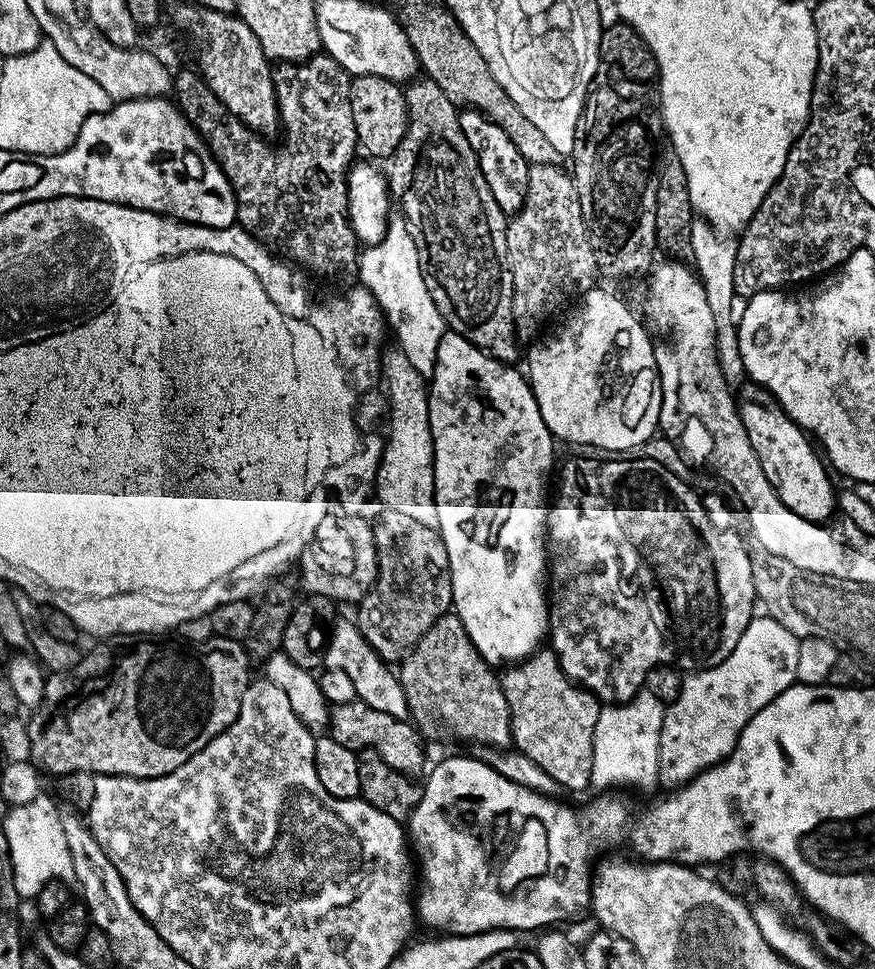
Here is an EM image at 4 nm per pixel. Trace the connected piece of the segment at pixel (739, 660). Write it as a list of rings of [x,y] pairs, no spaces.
[[[767,614],[757,615],[746,626],[742,638],[738,638],[738,646],[718,666],[701,668],[684,676],[682,694],[672,704],[667,705],[662,722],[661,741],[658,742],[659,783],[665,789],[672,790],[686,784],[706,768],[713,768],[721,760],[731,756],[742,730],[782,690],[797,683],[798,650],[801,637],[790,634],[786,626],[782,626],[774,617]]]

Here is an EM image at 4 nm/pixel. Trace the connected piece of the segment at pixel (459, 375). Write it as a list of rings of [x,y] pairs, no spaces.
[[[445,331],[438,342],[437,360],[434,362],[433,374],[428,388],[430,434],[433,436],[433,496],[437,508],[437,524],[435,529],[440,533],[446,546],[446,558],[452,583],[452,608],[454,614],[466,626],[466,634],[470,642],[478,650],[478,654],[489,666],[504,664],[511,666],[521,660],[528,659],[541,647],[540,639],[545,639],[549,631],[548,614],[550,600],[546,595],[546,529],[548,526],[548,510],[550,504],[550,488],[548,492],[548,475],[552,472],[552,431],[542,418],[542,410],[538,410],[538,402],[532,393],[523,371],[515,372],[515,367],[503,364],[501,360],[487,356],[481,348],[474,346],[457,332]]]

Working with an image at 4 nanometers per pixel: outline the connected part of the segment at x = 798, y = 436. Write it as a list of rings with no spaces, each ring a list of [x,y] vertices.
[[[745,383],[739,389],[738,400],[742,426],[746,426],[746,438],[750,438],[750,446],[754,446],[762,474],[766,474],[778,498],[787,508],[794,510],[798,518],[827,521],[837,507],[837,493],[832,492],[829,469],[808,433],[795,424],[780,407],[780,403],[758,384]]]

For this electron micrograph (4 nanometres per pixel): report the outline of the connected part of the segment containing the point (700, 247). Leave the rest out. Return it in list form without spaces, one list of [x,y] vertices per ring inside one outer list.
[[[703,218],[693,219],[691,224],[691,261],[694,260],[695,273],[699,278],[707,306],[714,315],[716,356],[719,358],[719,368],[722,370],[723,380],[730,388],[741,387],[746,380],[744,363],[738,346],[737,334],[739,329],[734,323],[736,309],[735,288],[733,286],[734,266],[737,262],[737,246],[739,241],[733,237],[722,237],[707,220]]]

